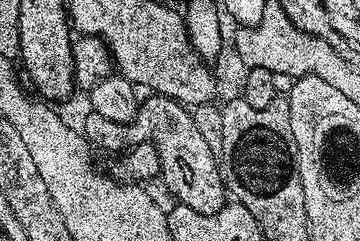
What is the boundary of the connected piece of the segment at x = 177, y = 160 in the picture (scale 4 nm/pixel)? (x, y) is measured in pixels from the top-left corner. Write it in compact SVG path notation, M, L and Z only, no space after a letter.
M189 109L184 112L182 120L174 120L168 128L158 128L152 134L144 134L142 141L155 145L159 151L161 179L165 180L179 203L202 214L216 214L225 207L228 203L225 173L218 154L199 133Z

